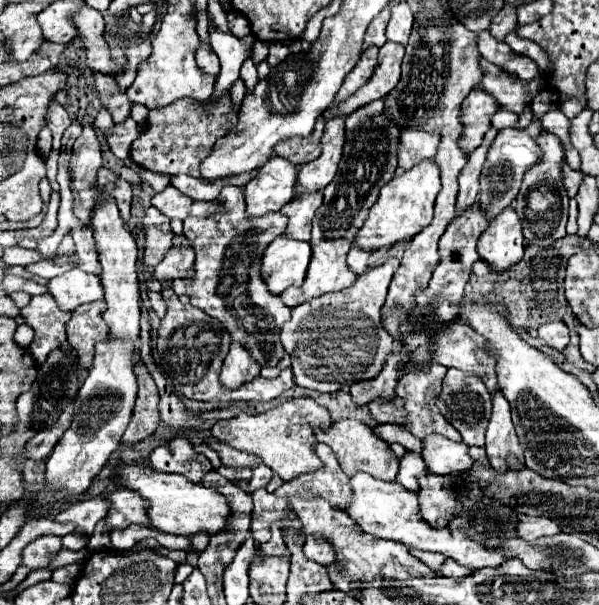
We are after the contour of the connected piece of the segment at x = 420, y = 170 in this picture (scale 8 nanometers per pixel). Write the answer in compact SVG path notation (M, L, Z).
M434 161L418 163L418 167L412 167L406 173L396 175L386 187L382 187L378 201L368 213L368 219L364 227L356 235L356 245L364 251L378 251L384 247L392 247L398 241L404 241L406 237L414 237L420 233L426 225L430 225L432 213L434 213L434 199L440 191L440 171L434 167Z

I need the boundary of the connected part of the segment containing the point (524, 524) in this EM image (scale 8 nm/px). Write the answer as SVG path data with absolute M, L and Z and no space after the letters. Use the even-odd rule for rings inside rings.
M518 515L518 525L516 525L516 537L524 541L532 541L544 535L556 535L560 527L552 519L544 517L528 517L528 515Z

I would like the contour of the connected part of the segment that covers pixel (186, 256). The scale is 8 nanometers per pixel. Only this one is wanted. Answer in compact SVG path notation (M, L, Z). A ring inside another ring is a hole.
M172 247L162 263L156 267L156 277L164 283L164 277L186 277L194 267L194 249L192 247Z

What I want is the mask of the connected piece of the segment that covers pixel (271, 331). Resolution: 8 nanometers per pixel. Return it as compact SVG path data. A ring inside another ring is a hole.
M224 187L218 199L226 213L220 213L214 219L184 219L184 235L196 249L196 273L194 277L174 279L172 291L176 295L190 295L194 307L218 319L230 333L232 341L240 343L260 367L276 367L284 357L278 333L290 319L290 309L280 297L270 295L266 283L262 283L262 277L258 275L258 263L262 263L262 251L266 245L284 233L286 217L278 211L248 219L242 187Z

